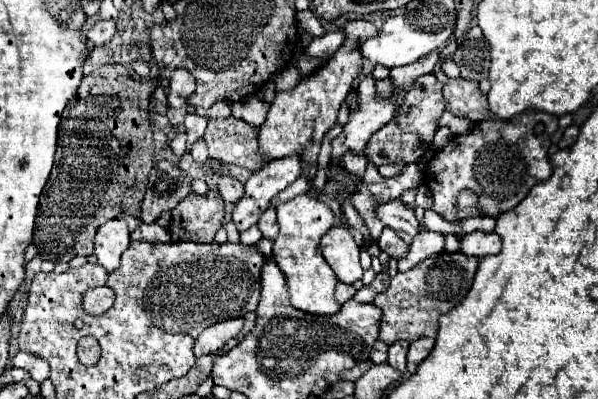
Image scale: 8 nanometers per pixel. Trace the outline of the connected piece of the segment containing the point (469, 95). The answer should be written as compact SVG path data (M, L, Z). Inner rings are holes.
M449 79L443 85L445 105L453 115L467 117L471 121L485 121L485 119L497 119L495 115L489 115L487 109L487 95L479 91L479 85L473 81Z

